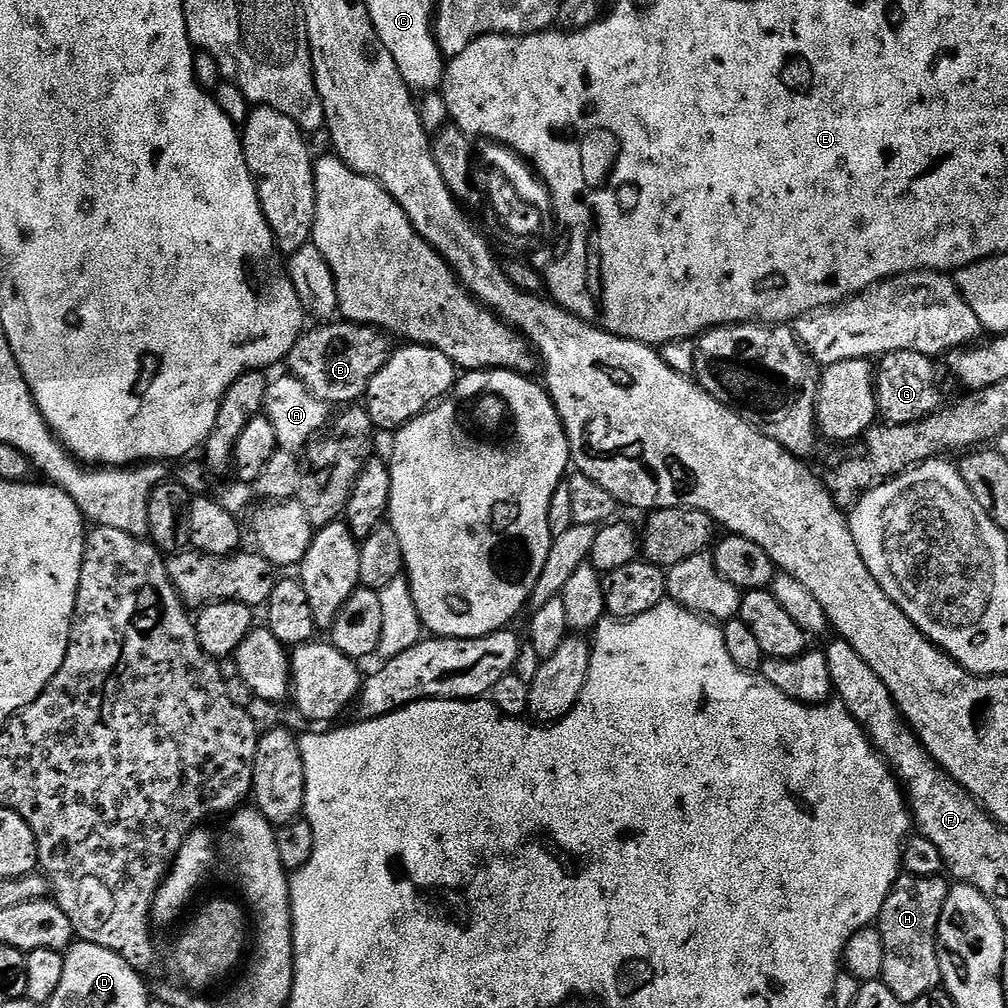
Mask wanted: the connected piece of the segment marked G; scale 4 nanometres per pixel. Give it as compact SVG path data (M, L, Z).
M910 350L901 352L887 352L885 356L879 357L874 368L876 377L876 407L879 415L889 424L909 424L929 416L942 407L940 400L940 372L936 369L937 361L926 354L918 354Z

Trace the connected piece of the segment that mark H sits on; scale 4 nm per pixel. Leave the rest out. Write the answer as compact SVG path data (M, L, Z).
M901 875L880 911L878 927L886 945L882 983L894 994L894 998L906 1006L922 998L922 994L937 991L941 987L940 963L934 941L949 887L949 881L943 875Z

